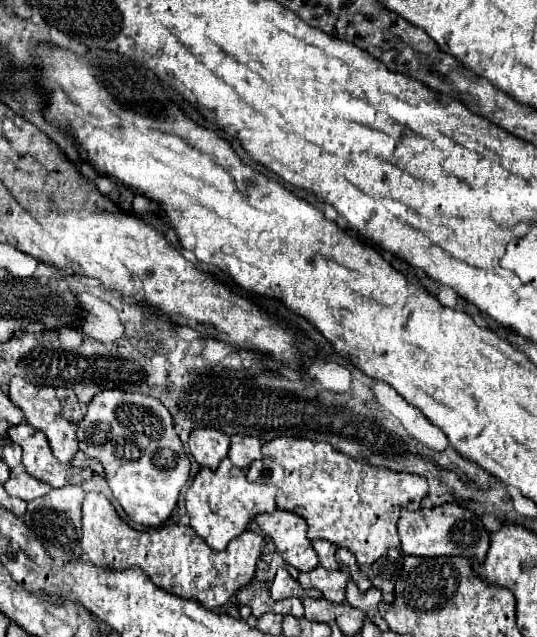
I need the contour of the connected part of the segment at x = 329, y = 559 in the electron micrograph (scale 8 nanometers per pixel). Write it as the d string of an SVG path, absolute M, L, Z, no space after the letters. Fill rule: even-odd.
M312 540L312 546L314 550L318 552L318 558L320 558L320 564L326 568L326 570L338 570L338 562L336 562L336 546L326 542L326 540Z

